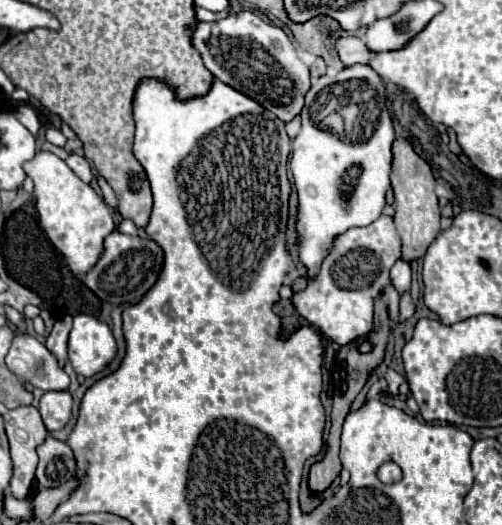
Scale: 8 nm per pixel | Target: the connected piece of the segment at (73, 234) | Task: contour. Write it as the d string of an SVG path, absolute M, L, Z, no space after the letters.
M37 151L37 155L23 165L23 171L33 179L33 196L40 226L49 241L63 253L69 269L75 275L83 275L89 267L93 267L97 255L101 255L103 239L115 229L107 203L51 151Z

